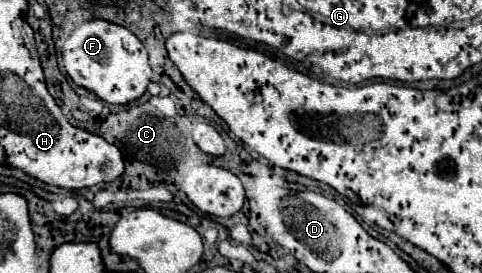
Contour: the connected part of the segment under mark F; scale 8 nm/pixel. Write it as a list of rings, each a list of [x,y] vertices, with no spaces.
[[[104,20],[84,22],[70,34],[62,46],[62,64],[76,86],[90,90],[108,104],[128,104],[140,98],[152,82],[152,68],[142,42],[128,28]]]

